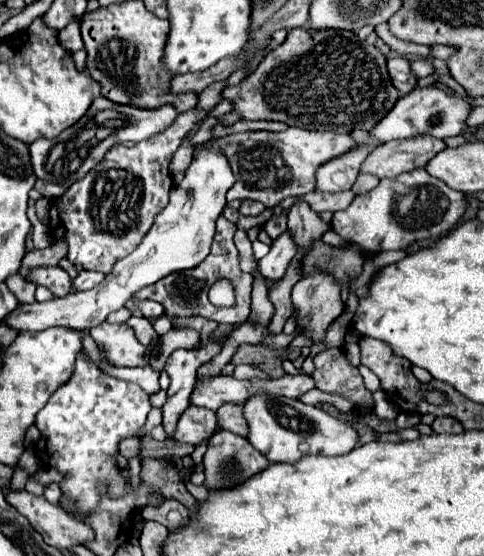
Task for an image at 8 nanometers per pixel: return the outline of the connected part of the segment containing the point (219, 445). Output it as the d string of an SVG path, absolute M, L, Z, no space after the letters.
M217 430L207 444L207 452L203 456L203 466L205 466L205 482L203 486L213 492L213 490L229 490L235 488L243 482L247 482L249 478L253 478L255 474L259 474L261 470L265 470L269 466L269 460L265 456L261 456L261 452L257 452L249 440L229 432L229 430Z

